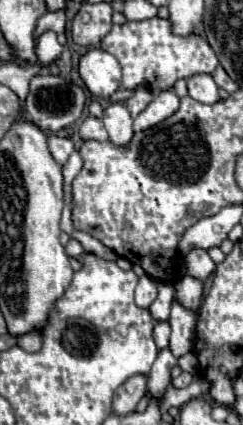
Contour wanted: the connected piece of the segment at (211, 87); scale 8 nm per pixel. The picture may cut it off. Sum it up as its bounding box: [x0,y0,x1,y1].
[187,75,219,103]

